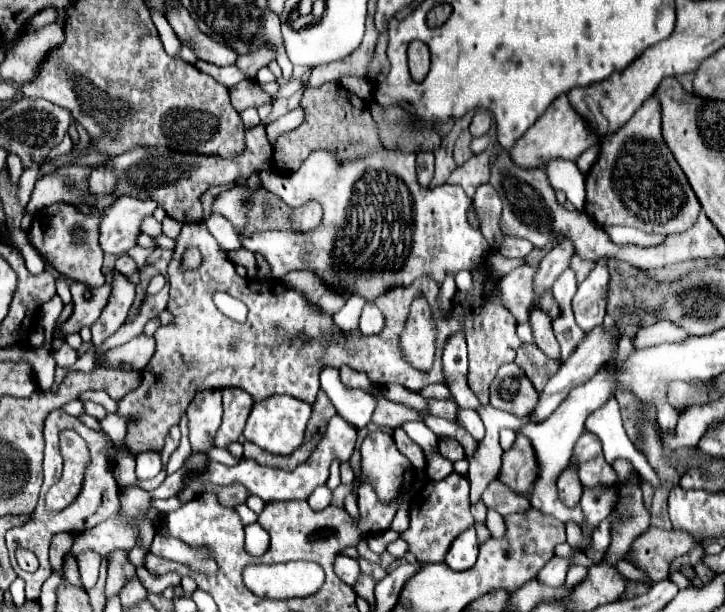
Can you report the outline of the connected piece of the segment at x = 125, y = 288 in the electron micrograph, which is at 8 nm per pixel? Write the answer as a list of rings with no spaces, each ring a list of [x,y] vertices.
[[[115,270],[113,276],[111,276],[109,302],[103,308],[97,322],[91,326],[95,346],[103,344],[111,334],[115,334],[119,330],[119,326],[127,318],[127,312],[129,312],[129,308],[133,304],[133,298],[135,298],[135,284],[129,282],[127,276],[123,276],[121,272]]]

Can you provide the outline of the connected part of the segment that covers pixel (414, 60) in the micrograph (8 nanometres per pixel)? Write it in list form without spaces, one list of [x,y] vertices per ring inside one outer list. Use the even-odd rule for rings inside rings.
[[[412,41],[407,50],[408,66],[411,76],[421,82],[429,72],[429,48],[421,41]]]

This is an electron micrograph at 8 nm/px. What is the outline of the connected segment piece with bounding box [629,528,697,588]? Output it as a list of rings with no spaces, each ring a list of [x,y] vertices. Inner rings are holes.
[[[651,528],[635,538],[629,550],[629,562],[645,572],[645,588],[651,588],[659,580],[669,576],[669,564],[673,558],[687,554],[697,540],[681,530],[657,530]]]

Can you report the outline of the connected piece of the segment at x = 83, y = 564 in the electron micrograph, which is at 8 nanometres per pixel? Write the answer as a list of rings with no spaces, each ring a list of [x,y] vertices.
[[[87,550],[87,552],[81,552],[77,556],[77,564],[79,564],[79,572],[81,572],[81,578],[83,578],[85,590],[93,588],[93,584],[97,582],[97,576],[99,576],[101,556],[93,550]]]

